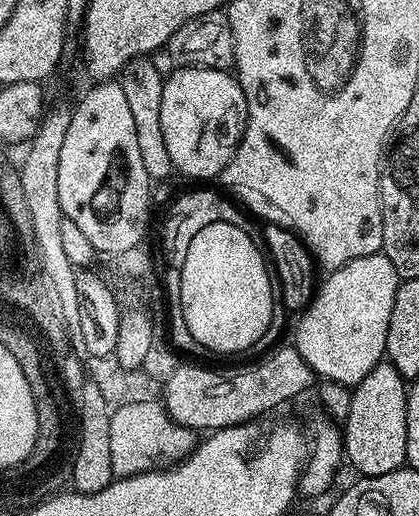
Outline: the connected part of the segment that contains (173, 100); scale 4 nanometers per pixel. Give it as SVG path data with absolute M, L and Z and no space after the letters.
M178 66L165 77L161 107L163 142L167 142L174 169L197 180L193 182L220 177L245 136L248 117L241 83L226 69Z

